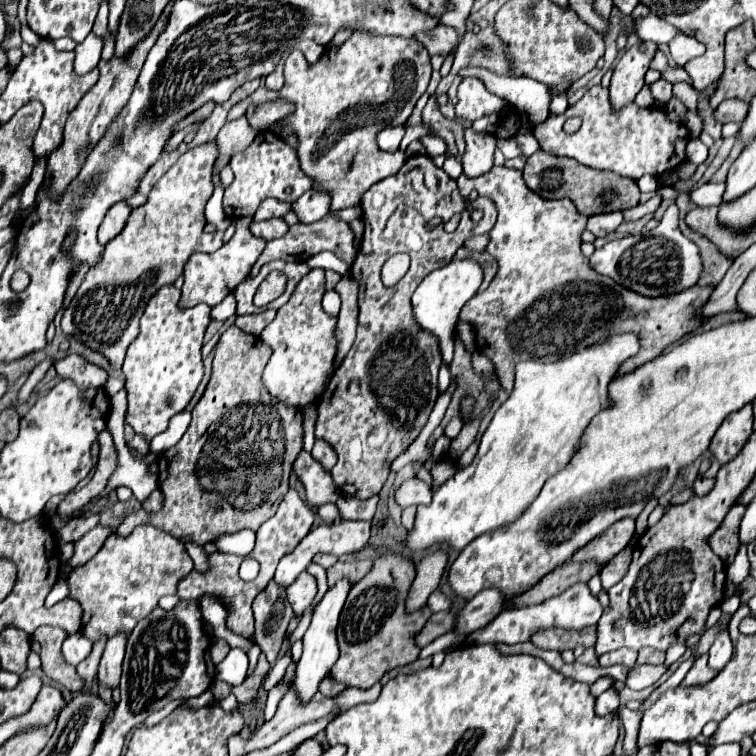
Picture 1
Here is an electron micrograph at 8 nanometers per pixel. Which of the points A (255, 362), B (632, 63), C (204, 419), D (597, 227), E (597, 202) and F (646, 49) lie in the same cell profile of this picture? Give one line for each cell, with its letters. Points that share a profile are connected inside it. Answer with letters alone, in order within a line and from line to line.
A C
B F
D
E

